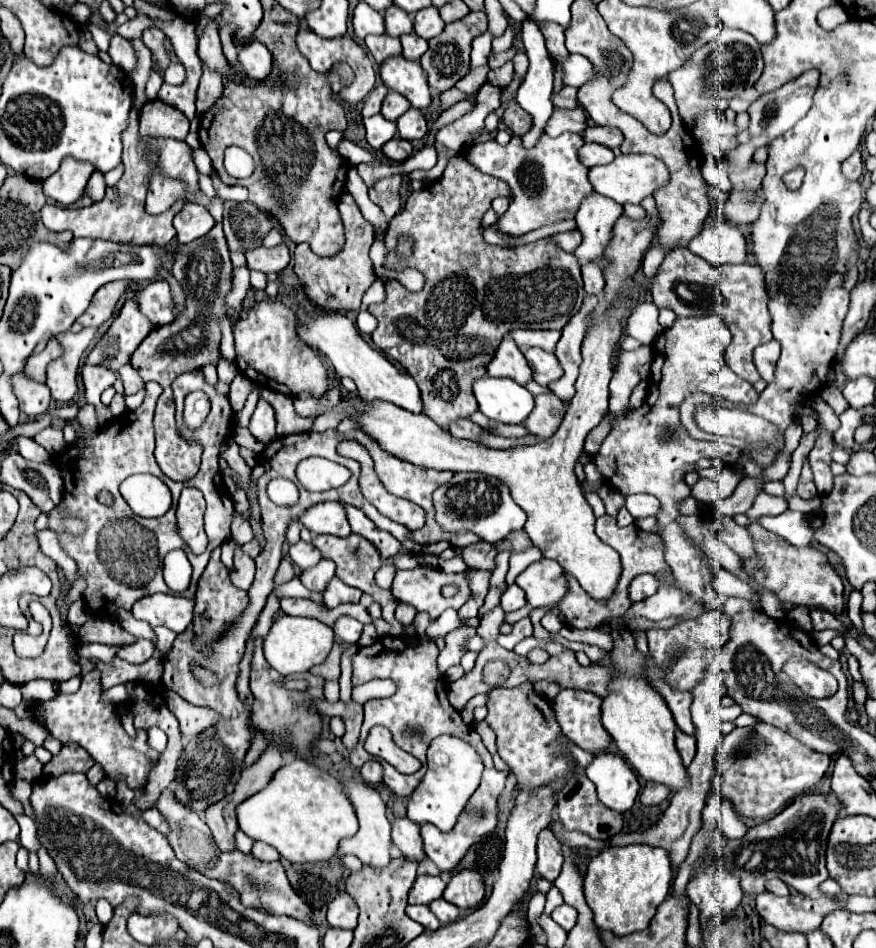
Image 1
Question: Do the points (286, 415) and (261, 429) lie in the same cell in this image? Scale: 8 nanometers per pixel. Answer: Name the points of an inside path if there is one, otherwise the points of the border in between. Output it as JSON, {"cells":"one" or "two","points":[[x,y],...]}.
{"cells":"two","points":[[259,399],[265,400],[274,409],[276,419],[275,431],[277,437]]}

